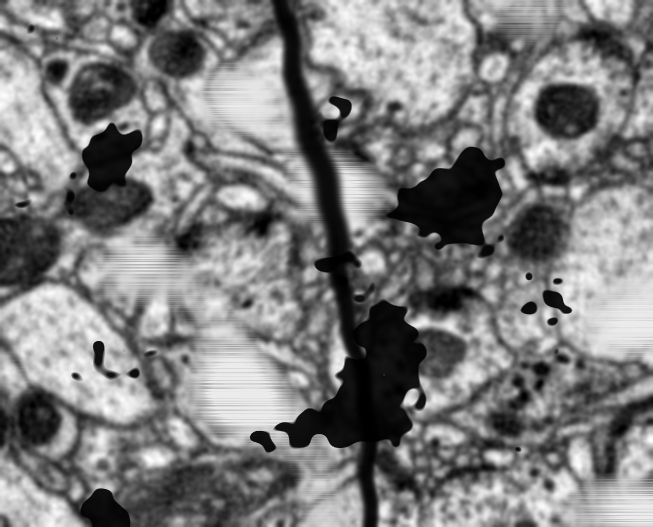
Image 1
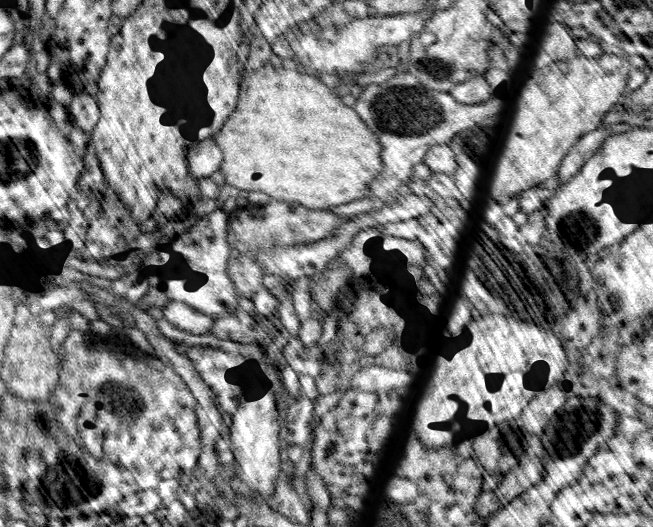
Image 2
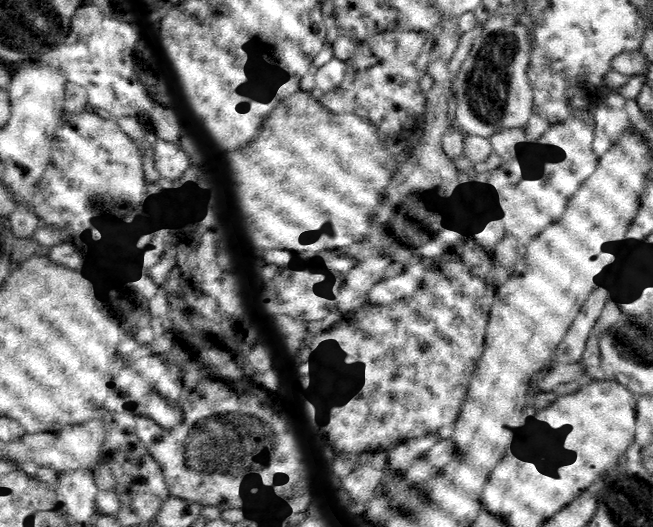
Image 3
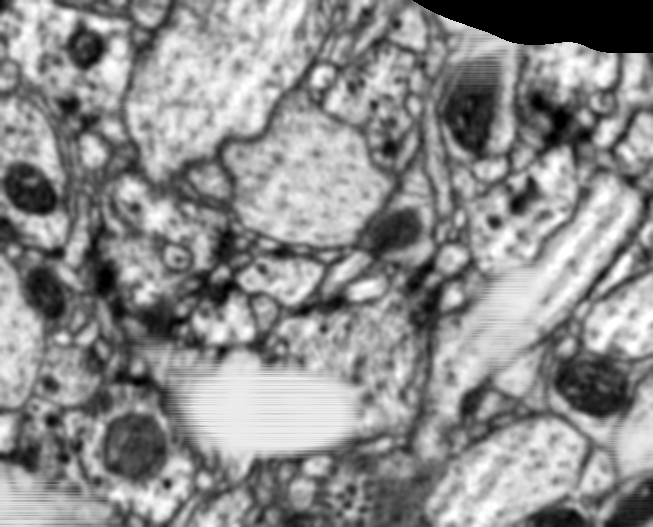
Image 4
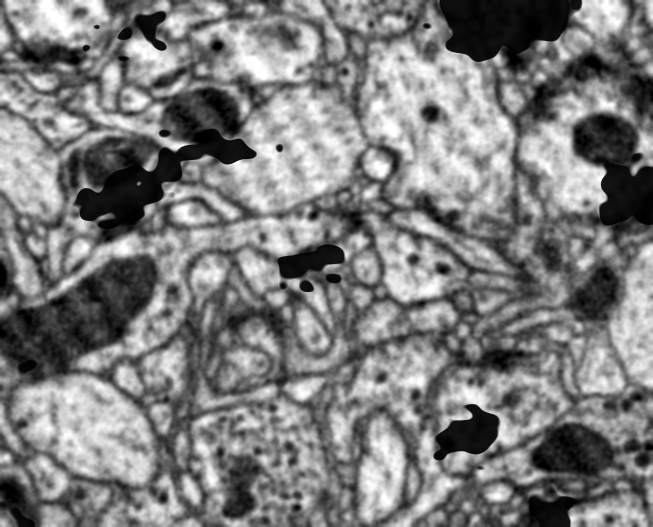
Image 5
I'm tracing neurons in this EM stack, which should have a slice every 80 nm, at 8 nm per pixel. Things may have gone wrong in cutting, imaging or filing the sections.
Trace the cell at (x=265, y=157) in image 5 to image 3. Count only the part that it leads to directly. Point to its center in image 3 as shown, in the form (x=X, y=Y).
(x=309, y=180)

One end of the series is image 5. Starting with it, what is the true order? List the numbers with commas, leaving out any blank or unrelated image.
5, 2, 1, 4, 3

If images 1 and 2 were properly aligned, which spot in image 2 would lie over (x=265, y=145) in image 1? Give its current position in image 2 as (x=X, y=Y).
(x=339, y=197)

